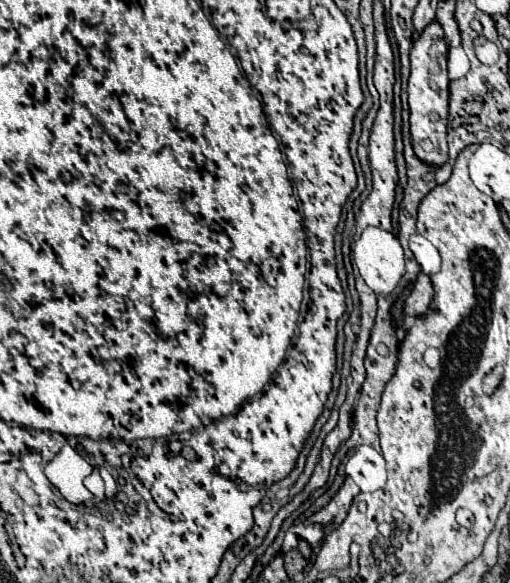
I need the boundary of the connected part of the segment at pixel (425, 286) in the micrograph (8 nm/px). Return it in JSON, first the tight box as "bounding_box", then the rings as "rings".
{"bounding_box":[403,274,433,318],"rings":[[[419,274],[417,282],[411,288],[411,294],[407,296],[407,300],[403,302],[403,316],[405,318],[419,318],[425,316],[429,310],[429,304],[433,300],[433,286],[429,276]]]}

